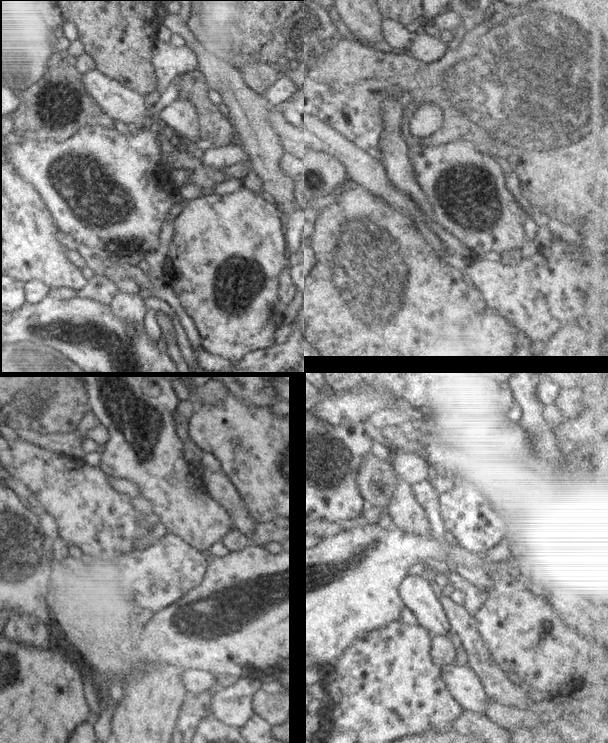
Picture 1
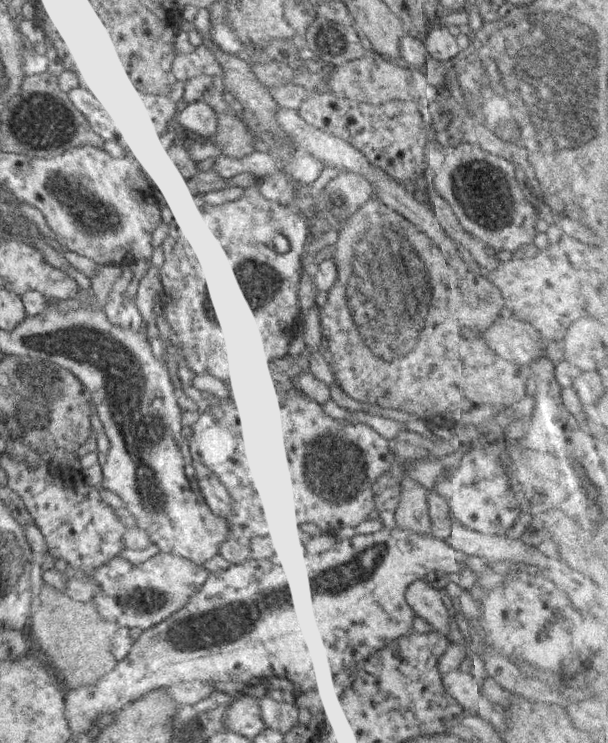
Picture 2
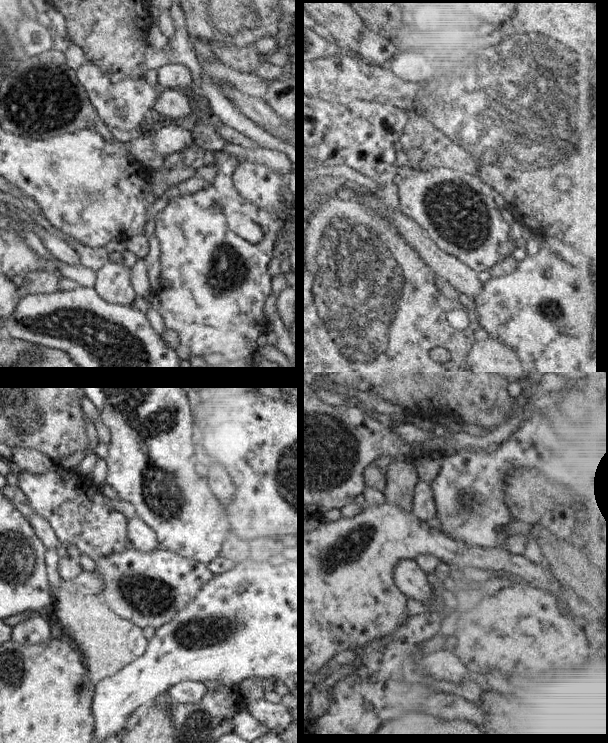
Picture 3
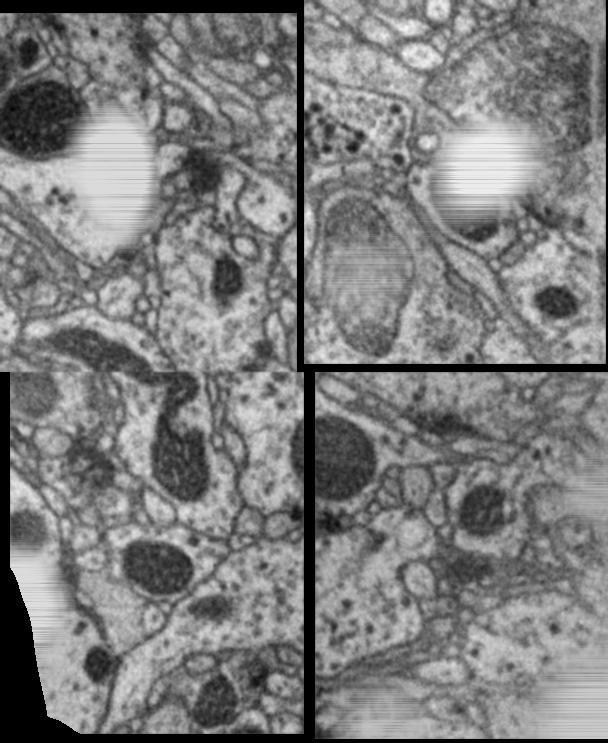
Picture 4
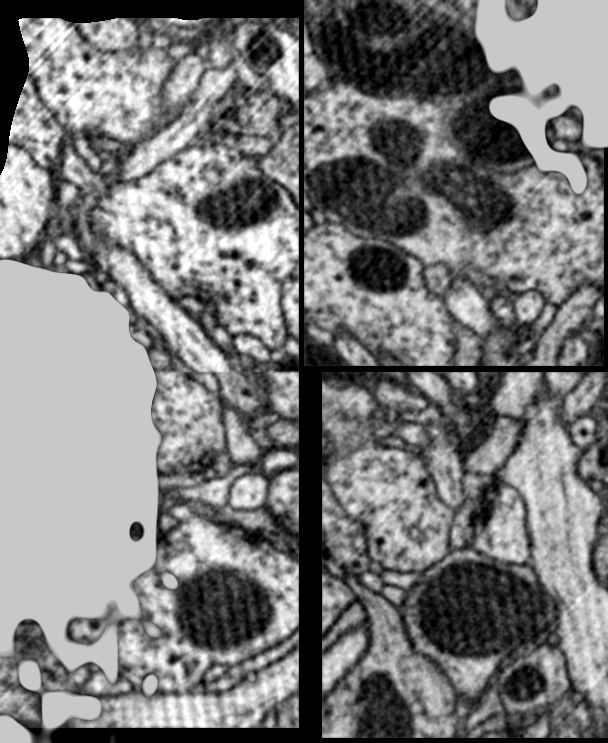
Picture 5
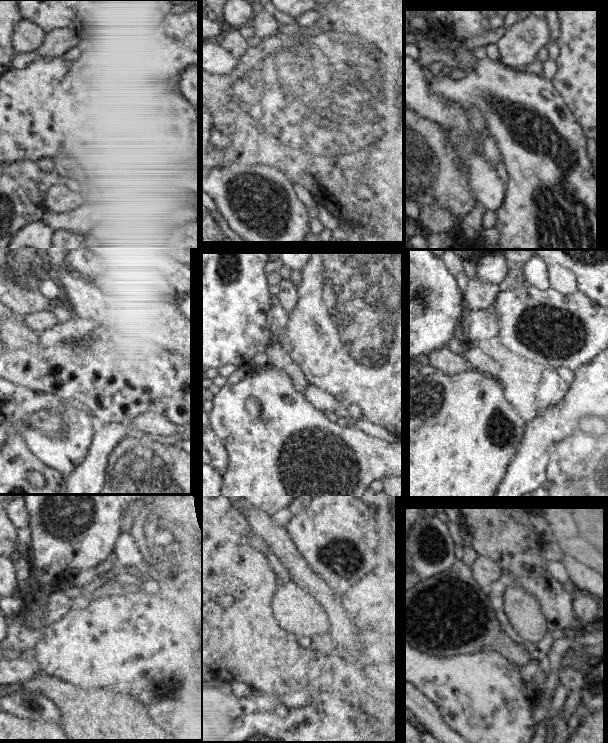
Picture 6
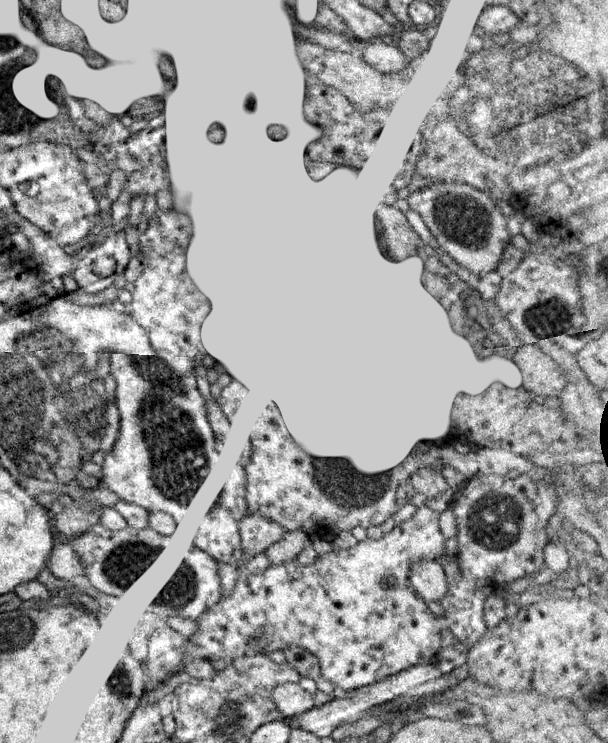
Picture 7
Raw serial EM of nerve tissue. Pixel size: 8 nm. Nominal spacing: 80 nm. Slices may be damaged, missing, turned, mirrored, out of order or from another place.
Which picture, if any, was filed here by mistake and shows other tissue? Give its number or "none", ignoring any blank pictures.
5

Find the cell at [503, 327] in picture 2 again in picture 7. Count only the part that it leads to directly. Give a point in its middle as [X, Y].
[533, 369]

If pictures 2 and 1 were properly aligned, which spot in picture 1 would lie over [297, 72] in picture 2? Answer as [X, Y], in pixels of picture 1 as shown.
[277, 69]

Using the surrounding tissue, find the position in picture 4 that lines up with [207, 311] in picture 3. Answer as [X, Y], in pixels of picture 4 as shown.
[209, 329]

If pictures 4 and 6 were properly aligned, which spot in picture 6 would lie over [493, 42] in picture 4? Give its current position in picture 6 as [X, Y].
[289, 43]

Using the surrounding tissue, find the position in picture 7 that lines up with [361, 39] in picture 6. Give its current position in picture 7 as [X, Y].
[565, 55]

